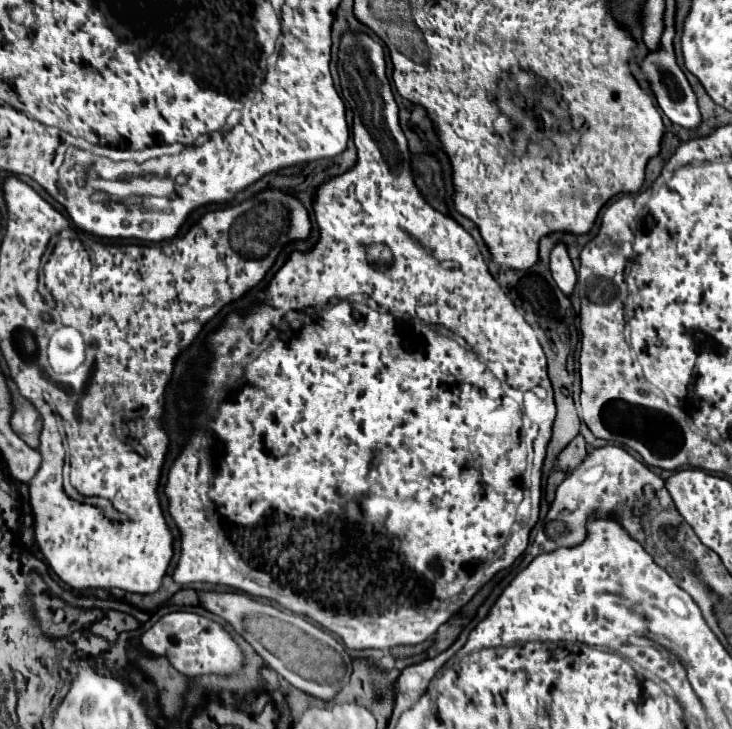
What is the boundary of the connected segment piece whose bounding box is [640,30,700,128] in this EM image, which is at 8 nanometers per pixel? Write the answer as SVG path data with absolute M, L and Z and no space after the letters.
M664 30L658 50L652 50L646 54L646 58L640 62L640 70L652 90L652 94L656 96L658 106L662 108L664 116L670 118L672 124L684 126L684 128L696 128L700 124L700 112L698 112L698 102L696 102L696 94L692 92L684 72L678 68L676 58L674 58L674 30Z

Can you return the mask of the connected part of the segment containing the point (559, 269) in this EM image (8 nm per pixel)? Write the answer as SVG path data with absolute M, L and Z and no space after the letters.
M556 244L554 250L550 252L550 272L554 282L564 294L572 294L574 284L576 284L576 272L570 262L570 256L566 252L566 244Z

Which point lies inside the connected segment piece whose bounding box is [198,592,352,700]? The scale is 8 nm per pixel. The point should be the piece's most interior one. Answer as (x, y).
(295, 648)

